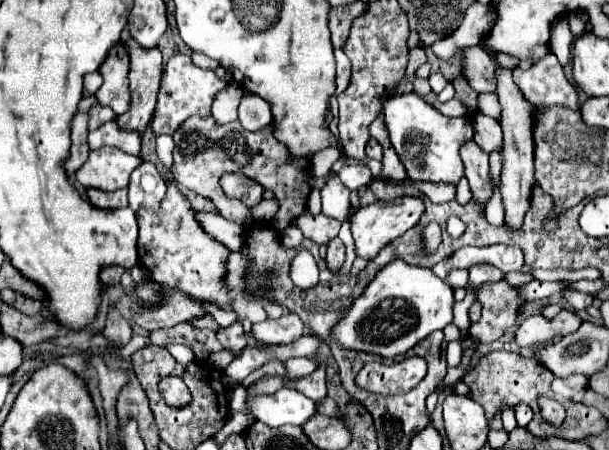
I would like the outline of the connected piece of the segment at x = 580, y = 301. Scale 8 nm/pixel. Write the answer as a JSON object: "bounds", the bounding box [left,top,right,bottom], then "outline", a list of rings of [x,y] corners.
{"bounds":[562,286,592,308],"outline":[[[564,286],[562,296],[566,298],[566,302],[568,302],[572,308],[588,308],[588,306],[592,304],[592,296],[588,296],[588,294],[580,292],[580,290],[568,288],[568,286]]]}

